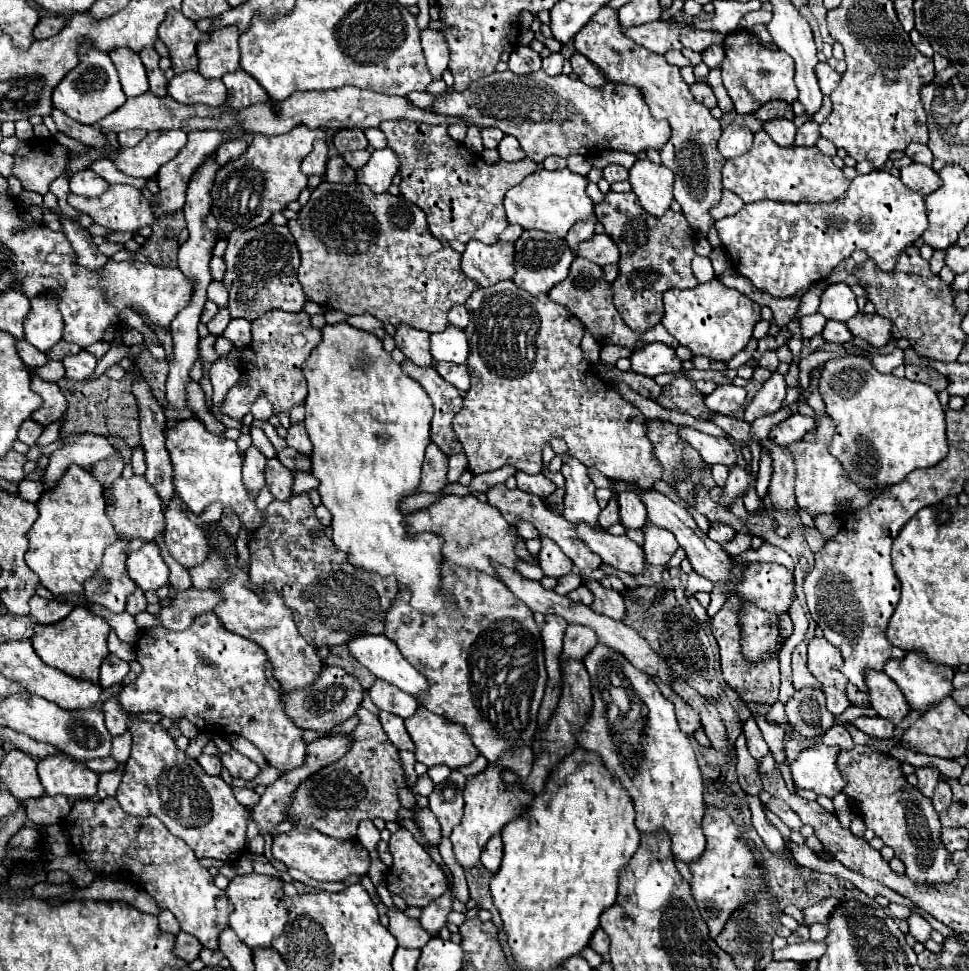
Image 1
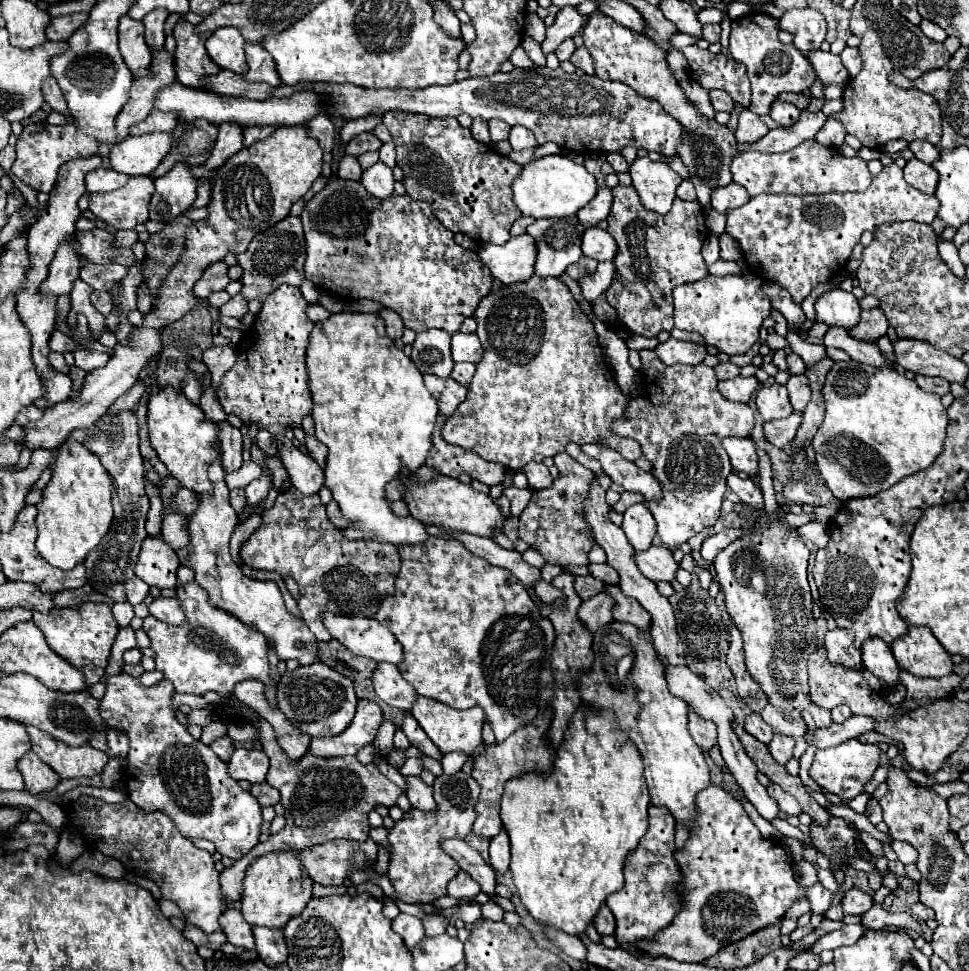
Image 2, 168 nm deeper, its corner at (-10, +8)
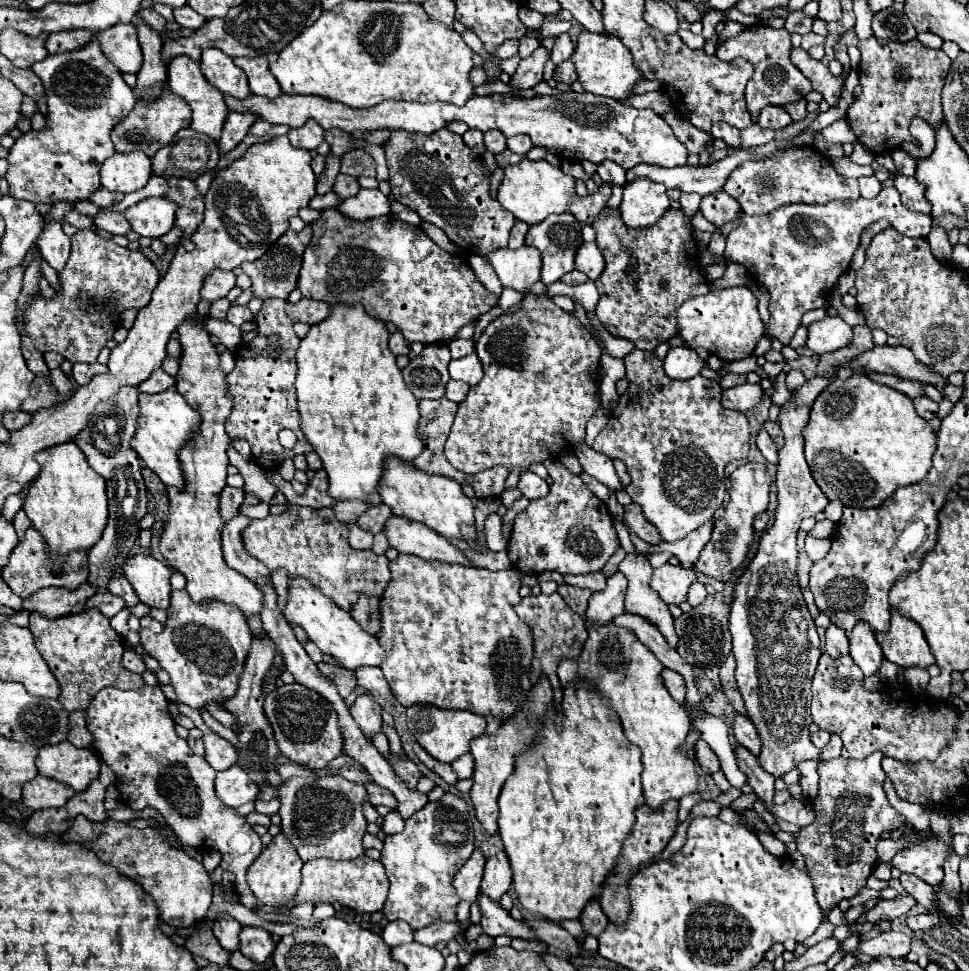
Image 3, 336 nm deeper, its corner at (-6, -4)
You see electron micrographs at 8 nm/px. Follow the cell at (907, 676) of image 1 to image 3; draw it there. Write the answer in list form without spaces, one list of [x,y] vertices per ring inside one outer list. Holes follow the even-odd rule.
[[[897,610],[891,612],[889,632],[877,636],[877,642],[885,658],[901,668],[929,668],[935,664],[921,628],[913,620],[899,616]]]

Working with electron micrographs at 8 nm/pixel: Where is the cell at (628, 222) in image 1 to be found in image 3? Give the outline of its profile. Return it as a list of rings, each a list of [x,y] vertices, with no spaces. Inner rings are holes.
[[[605,208],[593,222],[597,246],[605,258],[605,270],[595,280],[601,294],[595,314],[613,336],[627,338],[639,350],[655,350],[655,346],[677,336],[675,308],[687,298],[709,292],[705,272],[689,250],[693,244],[691,222],[681,208],[671,208],[649,228],[629,228],[619,216],[619,208]]]

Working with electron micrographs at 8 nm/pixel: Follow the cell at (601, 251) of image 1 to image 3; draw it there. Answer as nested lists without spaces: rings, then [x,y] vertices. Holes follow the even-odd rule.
[[[595,242],[581,244],[581,248],[577,250],[577,256],[575,256],[575,268],[585,272],[591,280],[597,280],[601,276],[603,268],[605,268],[605,260]]]

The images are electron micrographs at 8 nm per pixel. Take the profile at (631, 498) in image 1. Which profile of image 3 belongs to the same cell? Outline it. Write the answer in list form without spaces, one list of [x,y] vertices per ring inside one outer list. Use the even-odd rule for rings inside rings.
[[[629,552],[623,562],[619,564],[619,570],[627,576],[629,588],[625,596],[625,610],[639,614],[647,618],[651,624],[659,628],[659,632],[665,636],[665,640],[675,648],[677,646],[677,634],[673,628],[673,616],[667,610],[667,604],[659,600],[659,594],[655,594],[649,586],[651,578],[651,564],[645,554]]]

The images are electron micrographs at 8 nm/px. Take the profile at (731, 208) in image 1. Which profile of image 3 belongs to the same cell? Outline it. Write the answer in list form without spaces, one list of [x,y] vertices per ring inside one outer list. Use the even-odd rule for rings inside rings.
[[[719,190],[715,194],[707,194],[703,196],[701,200],[701,212],[703,216],[713,224],[713,226],[723,226],[727,222],[733,222],[739,212],[741,212],[741,206],[739,202],[729,196],[725,190]]]

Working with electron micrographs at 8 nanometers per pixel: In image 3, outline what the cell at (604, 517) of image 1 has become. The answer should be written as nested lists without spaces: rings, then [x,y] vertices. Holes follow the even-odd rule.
[[[629,504],[629,506],[625,506],[623,520],[625,520],[627,528],[633,530],[641,540],[645,540],[645,542],[649,542],[649,544],[659,544],[659,542],[661,542],[657,530],[643,518],[639,504]]]

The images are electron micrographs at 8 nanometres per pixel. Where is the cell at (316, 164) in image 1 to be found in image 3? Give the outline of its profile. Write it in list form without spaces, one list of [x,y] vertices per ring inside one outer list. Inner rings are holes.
[[[309,120],[305,126],[289,130],[289,142],[293,142],[295,148],[303,150],[317,150],[317,146],[323,142],[323,128],[319,128],[317,122]]]

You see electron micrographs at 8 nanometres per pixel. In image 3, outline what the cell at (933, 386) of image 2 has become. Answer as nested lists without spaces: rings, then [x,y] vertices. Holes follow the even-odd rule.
[[[919,396],[919,398],[913,400],[913,404],[915,404],[915,410],[917,410],[917,414],[919,414],[921,418],[931,420],[931,418],[937,416],[937,408],[939,408],[937,402],[933,402],[933,400],[925,398],[925,396]]]

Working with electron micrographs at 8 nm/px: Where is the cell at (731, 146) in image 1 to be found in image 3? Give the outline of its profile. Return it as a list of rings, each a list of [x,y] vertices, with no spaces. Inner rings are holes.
[[[751,124],[751,128],[741,130],[741,148],[757,148],[775,138],[773,130],[765,130],[759,124]]]

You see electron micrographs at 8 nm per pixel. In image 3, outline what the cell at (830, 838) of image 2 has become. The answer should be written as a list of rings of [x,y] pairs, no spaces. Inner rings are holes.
[[[873,752],[863,760],[835,758],[819,762],[819,794],[813,802],[817,822],[797,832],[795,844],[805,858],[817,902],[825,912],[837,906],[839,900],[859,894],[877,862],[875,844],[879,842],[881,832],[893,832],[905,822],[905,818],[887,802],[881,758],[881,752]]]

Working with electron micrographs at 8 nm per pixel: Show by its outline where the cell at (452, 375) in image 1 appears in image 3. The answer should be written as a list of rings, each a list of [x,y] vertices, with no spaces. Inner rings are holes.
[[[449,380],[445,398],[449,398],[449,400],[453,400],[453,402],[459,404],[459,402],[467,396],[467,392],[469,392],[469,384],[463,384],[463,382],[459,382],[459,380]]]

